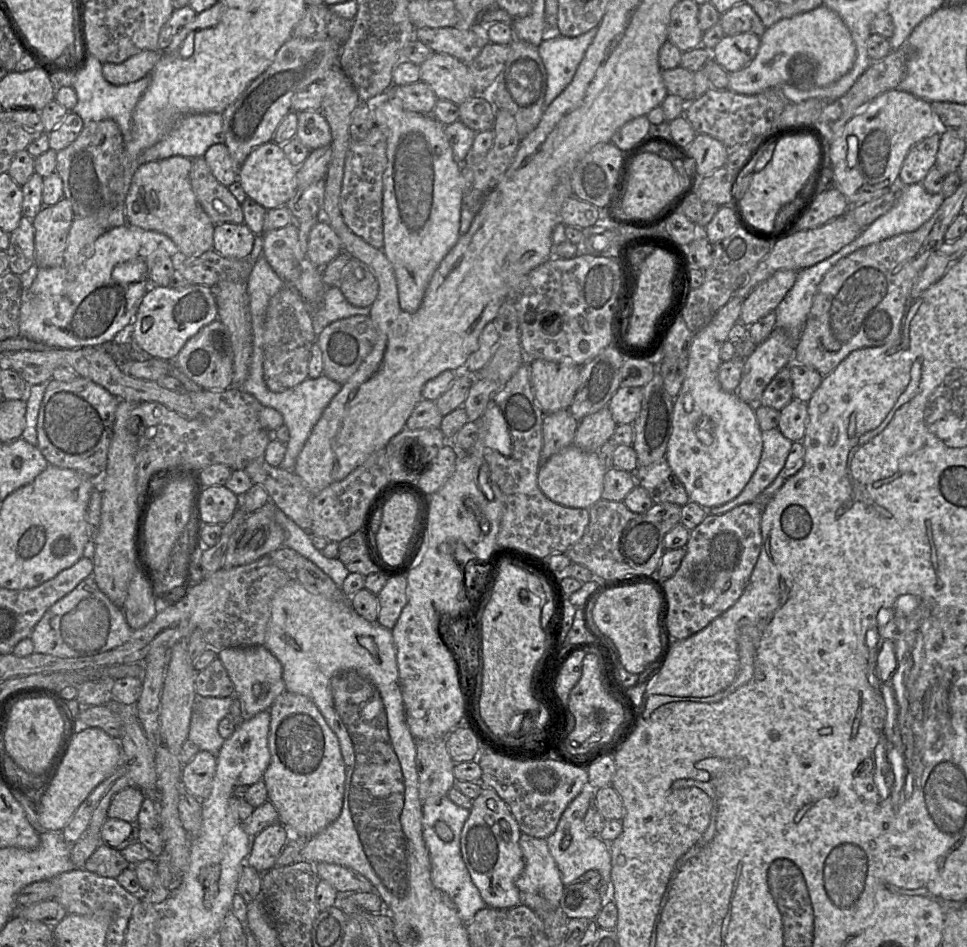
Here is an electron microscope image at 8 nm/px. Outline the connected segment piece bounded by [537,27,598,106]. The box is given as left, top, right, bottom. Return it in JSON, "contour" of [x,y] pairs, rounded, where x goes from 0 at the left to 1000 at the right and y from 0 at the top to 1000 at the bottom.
{"contour":[[[614,29],[597,39],[578,37],[562,41],[555,49],[566,76],[564,112],[570,110],[590,88],[617,32]]]}

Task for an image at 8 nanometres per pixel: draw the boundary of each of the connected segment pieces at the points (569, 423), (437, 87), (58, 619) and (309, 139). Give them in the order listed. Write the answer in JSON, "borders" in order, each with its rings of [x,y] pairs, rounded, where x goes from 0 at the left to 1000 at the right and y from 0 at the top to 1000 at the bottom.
{"borders":[[[[588,433],[565,436],[562,441],[562,471],[559,490],[571,480],[593,470],[599,449]]],[[[448,56],[434,70],[434,84],[445,91],[453,105],[464,106],[472,111],[481,108],[491,99],[489,81],[484,69],[467,58],[461,56]]],[[[94,607],[47,646],[34,663],[31,674],[36,690],[81,695],[114,687],[131,678],[137,667],[126,642],[115,636]]],[[[312,117],[308,119],[307,146],[321,159],[342,153],[341,133],[331,117]]]]}

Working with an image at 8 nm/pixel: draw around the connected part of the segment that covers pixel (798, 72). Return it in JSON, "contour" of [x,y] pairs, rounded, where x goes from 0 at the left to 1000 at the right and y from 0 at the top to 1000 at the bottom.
{"contour":[[[849,5],[839,12],[808,20],[792,30],[786,39],[786,50],[778,65],[764,75],[754,77],[753,94],[766,100],[781,100],[809,91],[838,96],[867,86],[881,73],[884,61],[885,50],[878,31],[866,14]]]}

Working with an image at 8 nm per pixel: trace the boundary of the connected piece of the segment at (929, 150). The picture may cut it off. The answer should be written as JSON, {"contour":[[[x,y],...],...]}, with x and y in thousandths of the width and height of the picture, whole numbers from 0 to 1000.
{"contour":[[[970,135],[941,157],[931,178],[929,195],[954,192],[962,178],[967,176],[974,138]]]}

